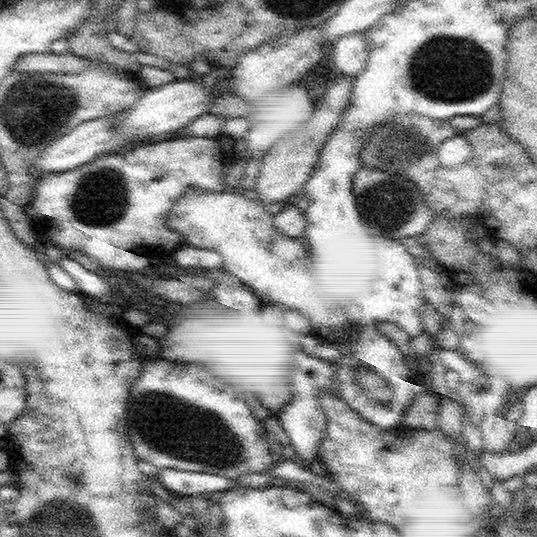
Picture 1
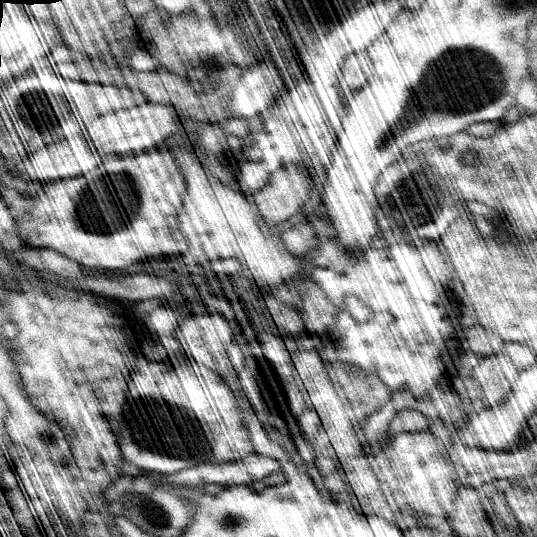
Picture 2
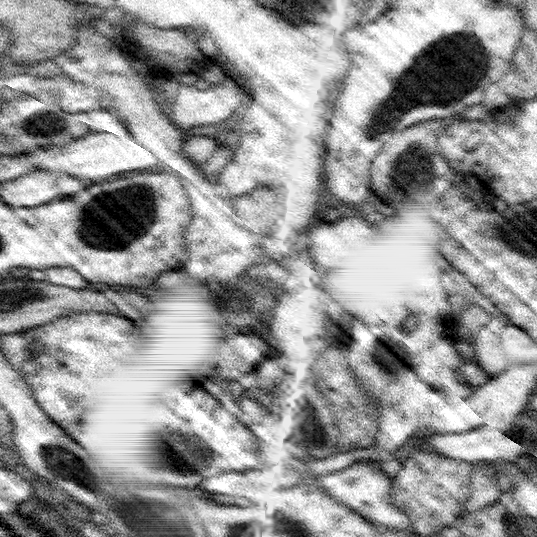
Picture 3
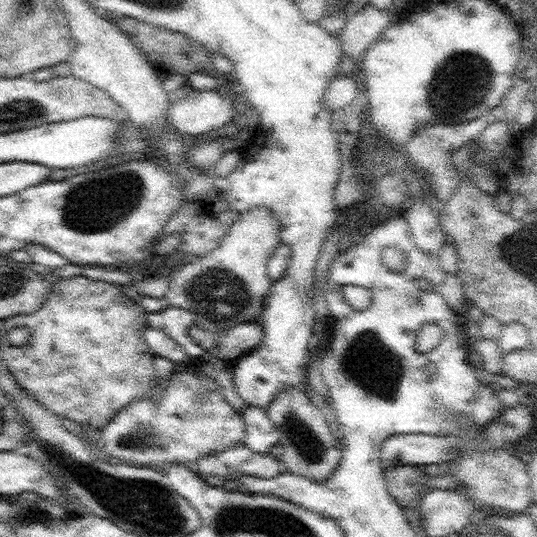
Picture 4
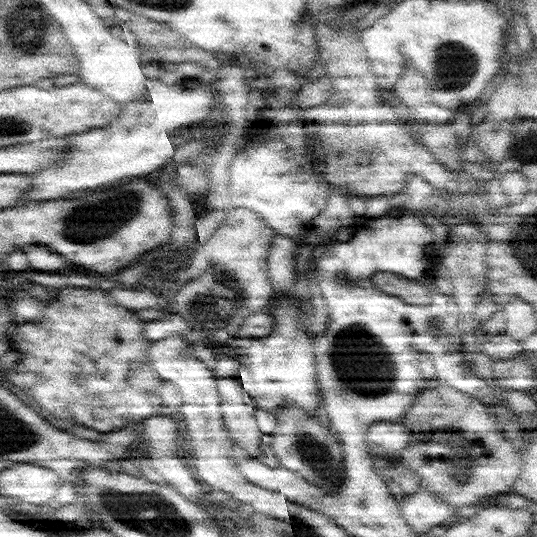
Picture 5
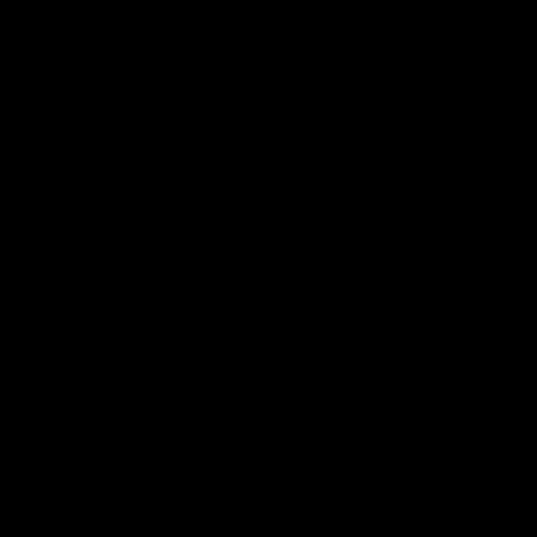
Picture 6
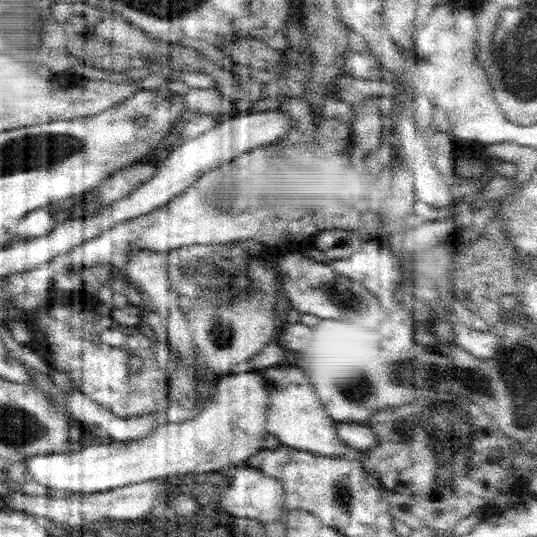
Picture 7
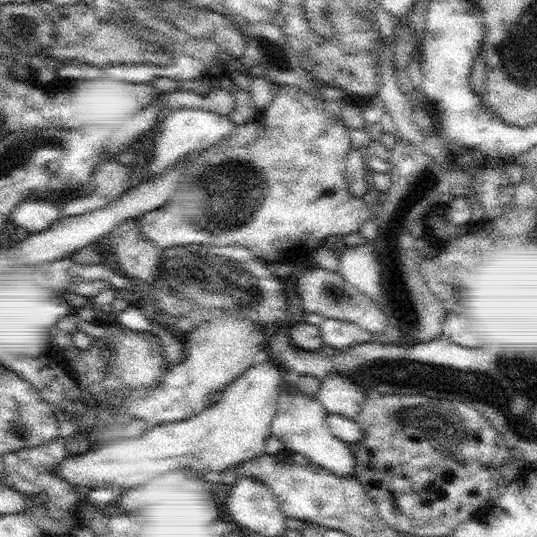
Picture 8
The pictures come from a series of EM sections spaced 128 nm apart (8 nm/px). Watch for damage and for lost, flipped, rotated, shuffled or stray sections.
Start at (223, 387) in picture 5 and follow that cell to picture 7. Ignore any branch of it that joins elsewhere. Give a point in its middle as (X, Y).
(232, 428)

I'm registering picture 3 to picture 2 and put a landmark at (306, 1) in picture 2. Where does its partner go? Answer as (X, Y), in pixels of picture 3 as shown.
(291, 0)

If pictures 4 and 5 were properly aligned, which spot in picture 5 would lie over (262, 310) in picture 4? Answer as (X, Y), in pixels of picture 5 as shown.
(258, 299)

